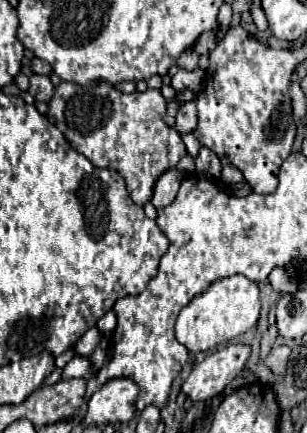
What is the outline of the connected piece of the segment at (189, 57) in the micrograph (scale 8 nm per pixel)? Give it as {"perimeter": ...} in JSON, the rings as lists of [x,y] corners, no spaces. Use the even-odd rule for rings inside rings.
{"perimeter":[[[186,50],[184,54],[180,54],[178,58],[178,66],[184,70],[194,70],[198,66],[198,54],[194,50]]]}

